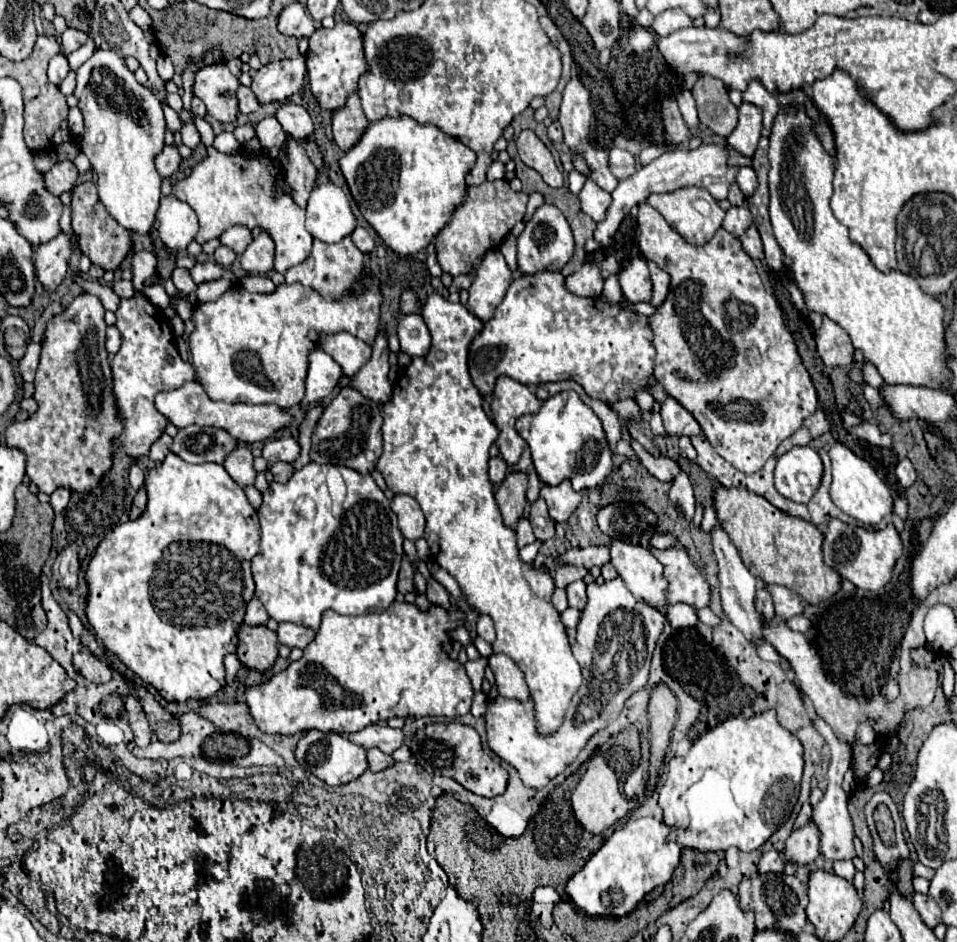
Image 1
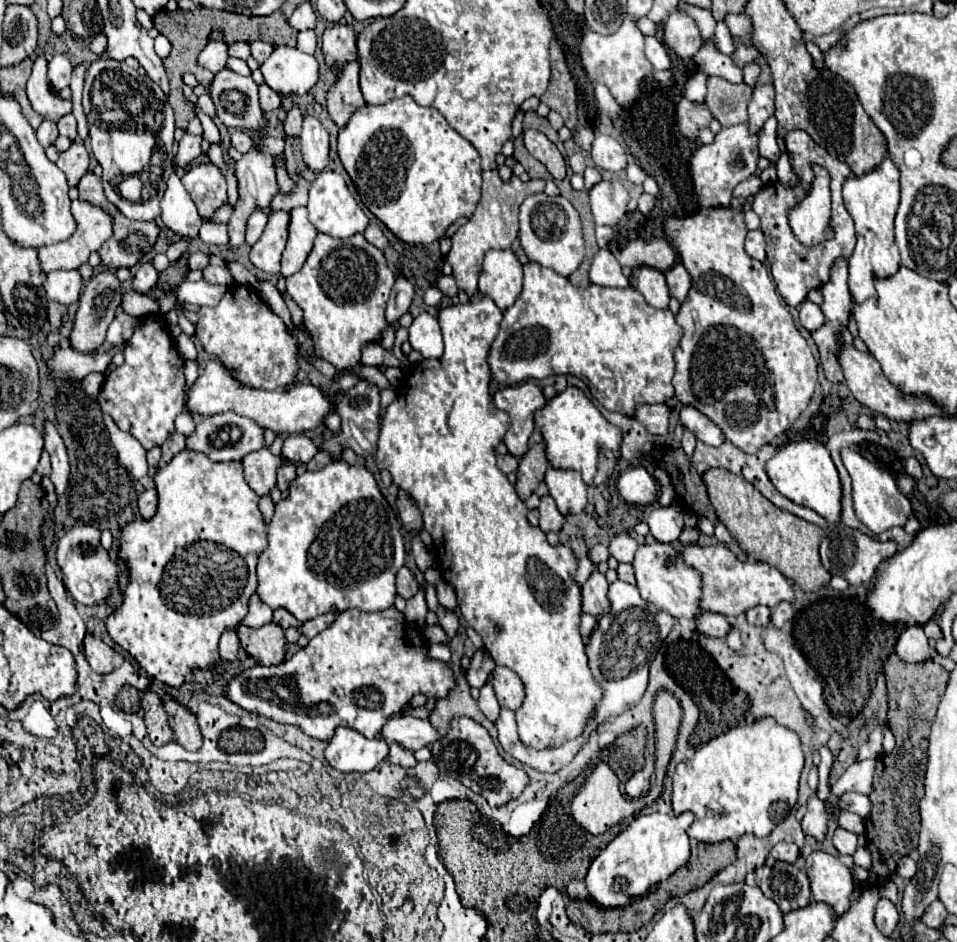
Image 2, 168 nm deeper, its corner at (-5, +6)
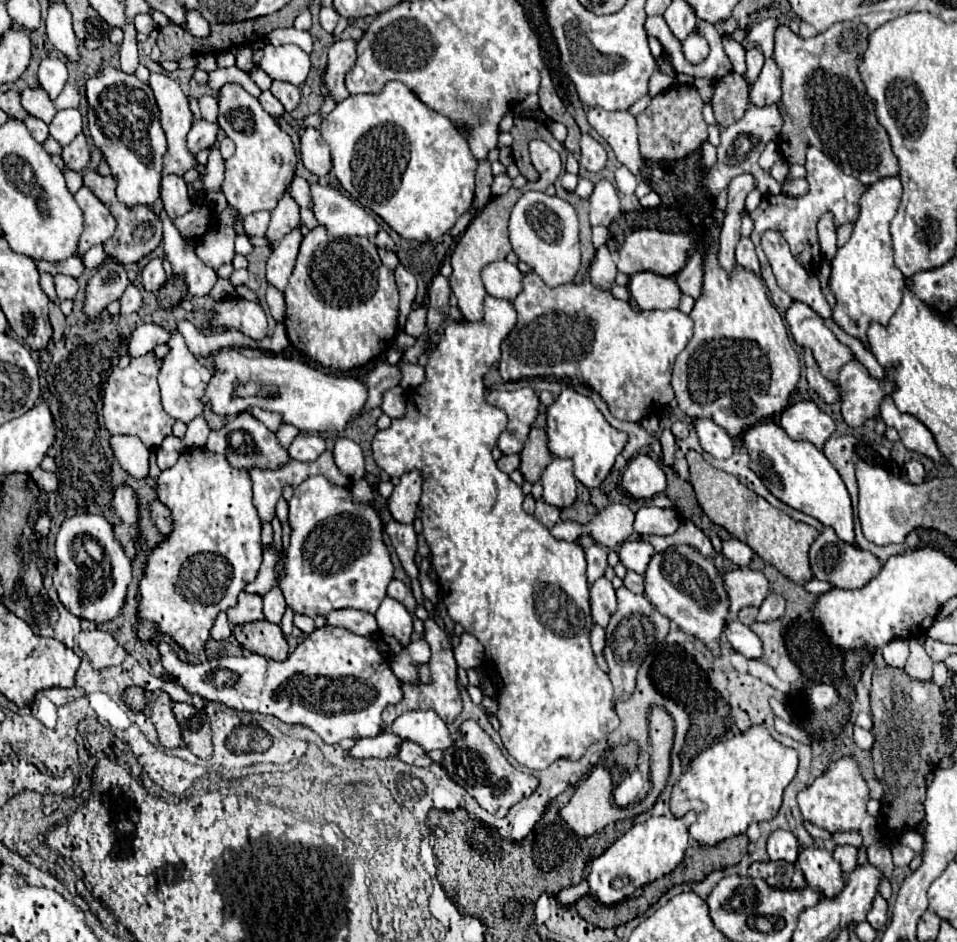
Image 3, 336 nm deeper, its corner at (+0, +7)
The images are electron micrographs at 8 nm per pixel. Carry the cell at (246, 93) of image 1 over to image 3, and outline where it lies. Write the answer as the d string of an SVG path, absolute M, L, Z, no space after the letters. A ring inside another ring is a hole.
M270 90L262 92L262 96L260 96L260 104L262 104L262 108L264 108L270 116L274 116L274 118L278 118L278 116L282 116L282 114L286 112L286 110L282 108L280 100L278 100Z

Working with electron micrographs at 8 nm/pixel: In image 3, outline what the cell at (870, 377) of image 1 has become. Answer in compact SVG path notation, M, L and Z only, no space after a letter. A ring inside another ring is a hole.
M774 230L764 232L762 250L772 266L778 286L792 300L808 304L814 312L818 312L824 318L832 318L830 304L826 302L822 290L820 290L818 278L812 272L806 272L806 268L802 268L798 264L798 260L794 260L786 240L778 232L774 232Z

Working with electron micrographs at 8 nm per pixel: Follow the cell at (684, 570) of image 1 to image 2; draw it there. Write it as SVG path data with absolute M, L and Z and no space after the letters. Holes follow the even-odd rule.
M685 543L681 545L681 557L687 567L693 567L703 577L703 597L699 601L701 609L715 611L727 617L737 617L739 613L745 613L755 605L767 605L773 609L781 601L791 603L795 599L793 585L775 567L759 561L743 563L725 545L701 547L695 543Z

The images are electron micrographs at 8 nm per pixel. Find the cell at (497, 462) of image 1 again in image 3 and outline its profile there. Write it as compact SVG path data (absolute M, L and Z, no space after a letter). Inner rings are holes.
M520 454L502 456L502 458L498 460L498 468L500 468L502 472L506 472L506 474L510 474L510 472L518 470L518 466L520 466Z

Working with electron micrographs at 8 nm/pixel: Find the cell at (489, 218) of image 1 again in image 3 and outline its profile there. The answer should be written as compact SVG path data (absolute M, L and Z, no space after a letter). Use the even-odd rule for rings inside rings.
M538 180L538 182L528 182L524 188L516 190L516 188L510 188L504 196L496 196L492 198L484 212L480 216L476 216L468 230L464 232L464 236L458 240L456 248L454 248L454 254L452 254L452 268L454 268L454 274L450 278L450 286L452 286L452 292L454 296L458 298L458 308L462 312L462 316L468 320L468 322L478 322L482 320L482 314L484 314L484 296L486 296L486 290L484 290L484 284L482 284L482 278L480 278L480 272L486 264L494 262L494 260L504 260L508 256L508 252L512 250L510 242L508 242L508 218L510 218L510 212L514 208L514 204L518 202L518 198L524 194L524 192L530 192L530 190L546 190L548 184Z

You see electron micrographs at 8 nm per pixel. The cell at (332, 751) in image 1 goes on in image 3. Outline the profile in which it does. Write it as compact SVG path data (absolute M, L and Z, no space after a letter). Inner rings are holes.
M380 732L376 738L356 740L356 746L350 750L350 754L356 758L392 758L398 754L398 744L402 744L400 736Z

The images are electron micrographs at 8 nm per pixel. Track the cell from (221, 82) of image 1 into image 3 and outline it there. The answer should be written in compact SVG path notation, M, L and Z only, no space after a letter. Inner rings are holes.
M238 84L222 86L218 104L218 124L236 144L234 156L226 160L226 176L222 184L222 192L228 204L232 204L242 216L258 210L274 210L294 178L296 148L292 138L260 106L260 102Z

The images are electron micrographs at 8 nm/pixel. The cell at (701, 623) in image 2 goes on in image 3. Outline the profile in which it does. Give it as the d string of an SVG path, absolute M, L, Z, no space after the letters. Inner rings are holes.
M728 622L724 634L736 652L744 654L746 658L754 658L754 660L762 658L762 642L748 626L740 622Z

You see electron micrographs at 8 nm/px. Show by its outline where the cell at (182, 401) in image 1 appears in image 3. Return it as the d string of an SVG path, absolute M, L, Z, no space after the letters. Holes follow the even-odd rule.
M234 348L230 350L220 350L214 358L214 368L216 374L212 376L206 394L202 402L212 402L212 410L216 414L236 414L242 412L250 406L258 406L268 412L278 412L282 414L286 424L292 424L300 428L304 434L308 432L342 432L348 422L352 422L356 416L364 412L364 404L368 398L368 388L362 380L354 376L332 376L324 374L316 368L310 368L308 364L302 364L298 360L282 358L282 356L258 356L258 358L248 358ZM246 380L256 380L260 384L276 384L278 386L278 396L276 398L236 398L234 396L234 382L246 382Z

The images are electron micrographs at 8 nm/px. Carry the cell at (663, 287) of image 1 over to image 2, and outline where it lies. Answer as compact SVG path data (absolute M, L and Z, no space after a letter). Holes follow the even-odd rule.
M677 261L671 269L667 269L665 279L667 279L667 287L669 287L671 297L675 297L677 301L683 301L687 297L689 287L691 287L691 277L685 271L685 267Z

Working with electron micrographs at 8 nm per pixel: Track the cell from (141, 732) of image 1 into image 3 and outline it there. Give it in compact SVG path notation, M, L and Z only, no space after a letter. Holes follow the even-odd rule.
M156 690L150 694L148 716L152 718L152 722L156 726L162 746L166 746L166 748L182 746L182 730L172 712L172 700L164 690Z

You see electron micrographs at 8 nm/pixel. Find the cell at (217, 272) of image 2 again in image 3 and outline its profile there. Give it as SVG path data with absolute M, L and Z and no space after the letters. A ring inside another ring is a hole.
M162 210L160 220L164 226L164 250L166 259L170 260L174 274L180 274L188 286L188 292L192 296L208 296L214 288L218 276L216 272L206 266L192 248L186 248L186 244L168 214Z

